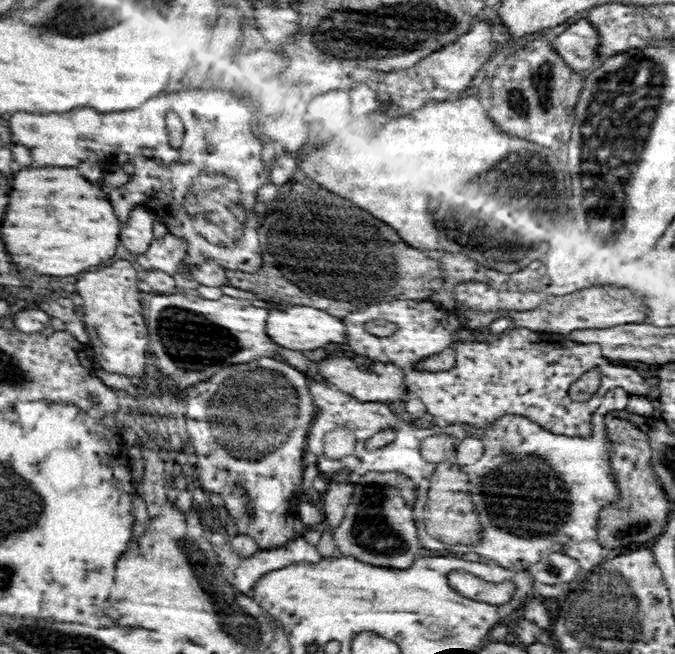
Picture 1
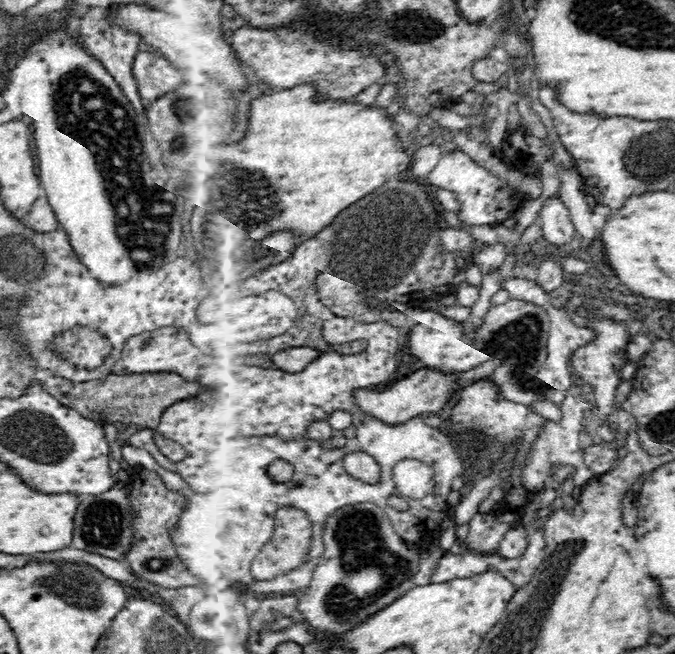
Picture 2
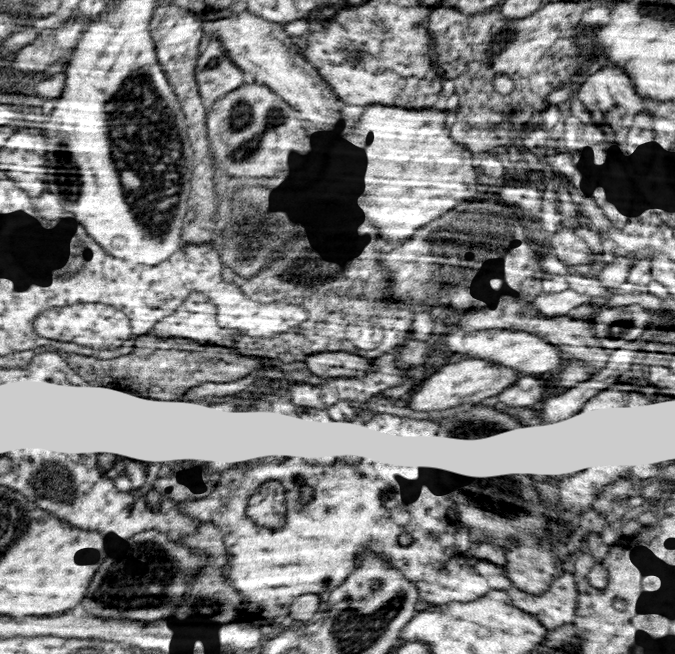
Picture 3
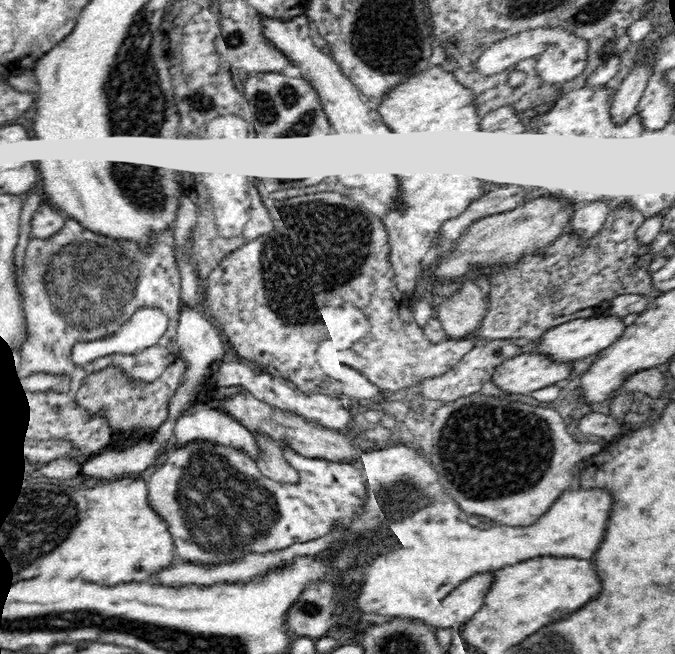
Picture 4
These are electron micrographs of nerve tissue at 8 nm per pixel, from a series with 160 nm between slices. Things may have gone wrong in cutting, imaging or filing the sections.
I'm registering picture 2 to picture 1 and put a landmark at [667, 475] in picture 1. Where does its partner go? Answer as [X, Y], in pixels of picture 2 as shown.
[94, 528]

